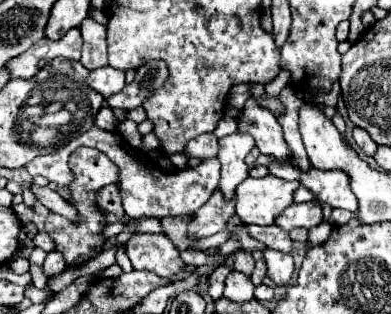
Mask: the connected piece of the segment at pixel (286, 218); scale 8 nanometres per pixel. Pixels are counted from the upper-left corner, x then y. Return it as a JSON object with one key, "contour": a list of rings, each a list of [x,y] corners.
{"contour":[[[309,201],[309,203],[293,203],[289,209],[285,209],[277,221],[275,221],[281,229],[291,231],[295,227],[305,227],[311,229],[319,223],[323,223],[323,211],[319,201]]]}

